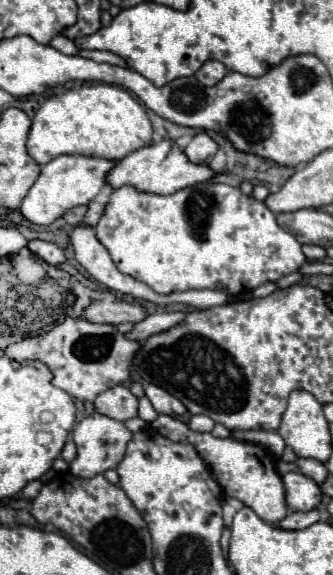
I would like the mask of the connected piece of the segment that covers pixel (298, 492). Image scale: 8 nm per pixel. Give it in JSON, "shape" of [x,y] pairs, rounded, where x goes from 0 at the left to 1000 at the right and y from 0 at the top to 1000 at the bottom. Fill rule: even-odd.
{"shape":[[[868,821],[850,828],[856,873],[874,887],[928,890],[952,883],[952,842],[898,821]]]}

